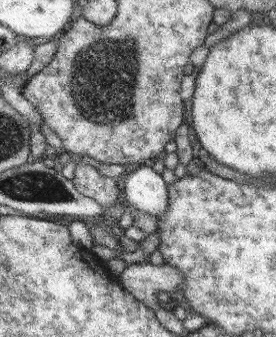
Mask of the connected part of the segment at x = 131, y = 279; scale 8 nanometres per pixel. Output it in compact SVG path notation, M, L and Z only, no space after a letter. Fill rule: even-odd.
M149 262L130 264L119 273L118 278L125 291L130 292L141 304L145 299L155 297L157 293L170 293L177 297L178 289L183 283L181 273L167 263L157 266Z

